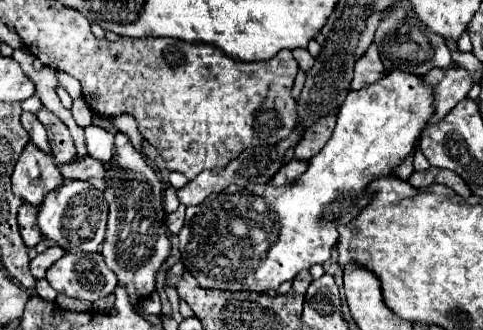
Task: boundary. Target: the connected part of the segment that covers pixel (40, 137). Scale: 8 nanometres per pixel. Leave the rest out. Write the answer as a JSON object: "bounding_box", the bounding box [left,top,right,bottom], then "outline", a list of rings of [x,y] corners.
{"bounding_box":[21,113,53,155],"outline":[[[21,113],[21,125],[27,129],[31,141],[45,151],[47,155],[53,155],[53,151],[49,151],[49,139],[47,139],[47,129],[45,125],[33,115],[33,113]]]}

